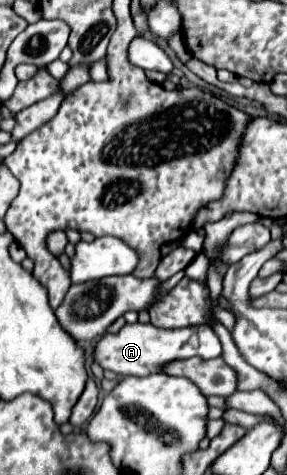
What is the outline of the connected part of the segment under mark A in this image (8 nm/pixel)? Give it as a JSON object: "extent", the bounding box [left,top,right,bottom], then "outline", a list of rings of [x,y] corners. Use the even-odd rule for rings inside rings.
{"extent":[92,323,222,377],"outline":[[[134,323],[124,325],[118,333],[106,333],[100,337],[100,341],[94,345],[92,359],[102,369],[110,369],[118,375],[136,375],[146,377],[152,373],[160,373],[164,363],[176,361],[176,359],[188,359],[188,357],[202,357],[202,359],[214,359],[222,355],[222,345],[216,333],[206,327],[186,327],[186,329],[158,329],[152,323]]]}

